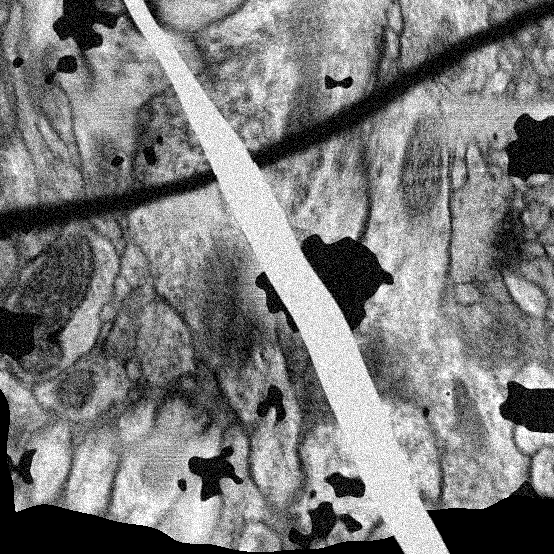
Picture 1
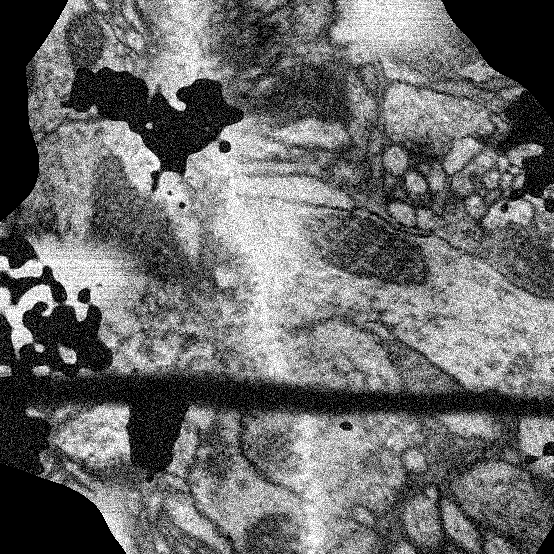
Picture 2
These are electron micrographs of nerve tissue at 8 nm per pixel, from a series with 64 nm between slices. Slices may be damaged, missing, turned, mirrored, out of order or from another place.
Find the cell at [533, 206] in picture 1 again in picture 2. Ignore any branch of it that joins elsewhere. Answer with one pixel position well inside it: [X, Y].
[491, 178]

